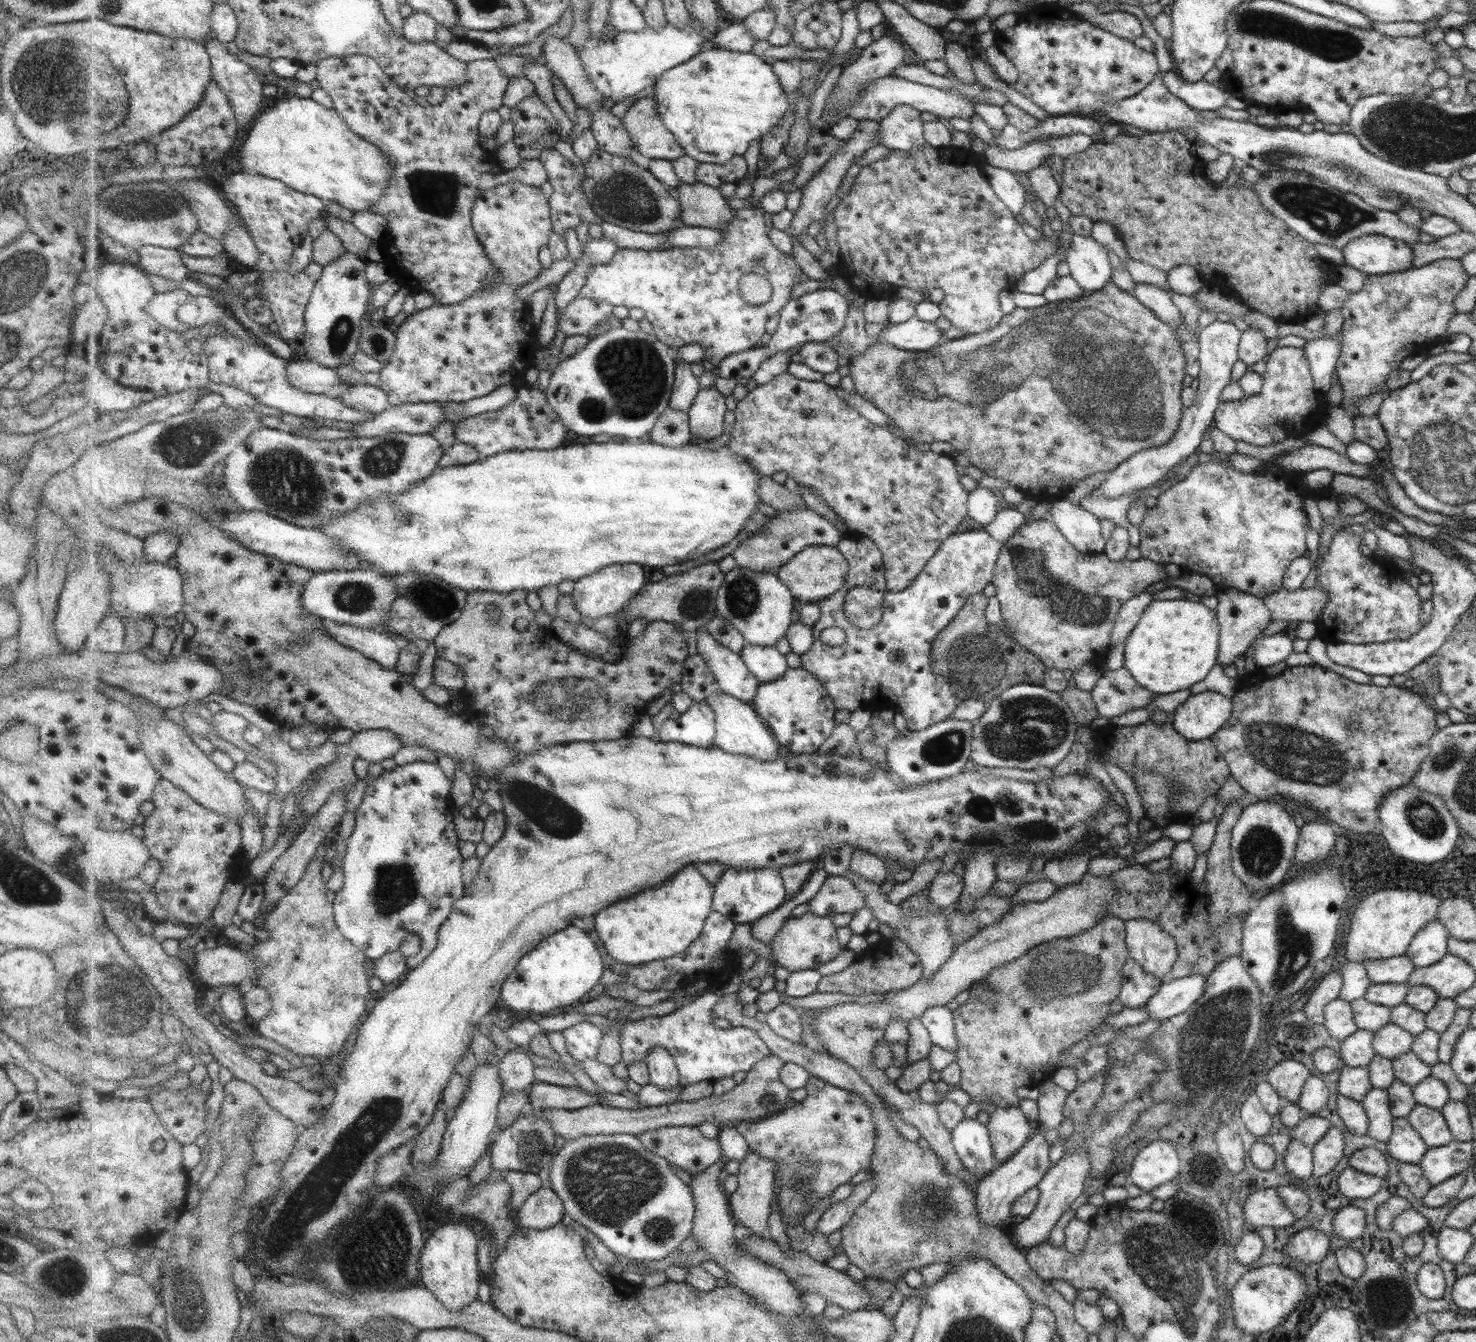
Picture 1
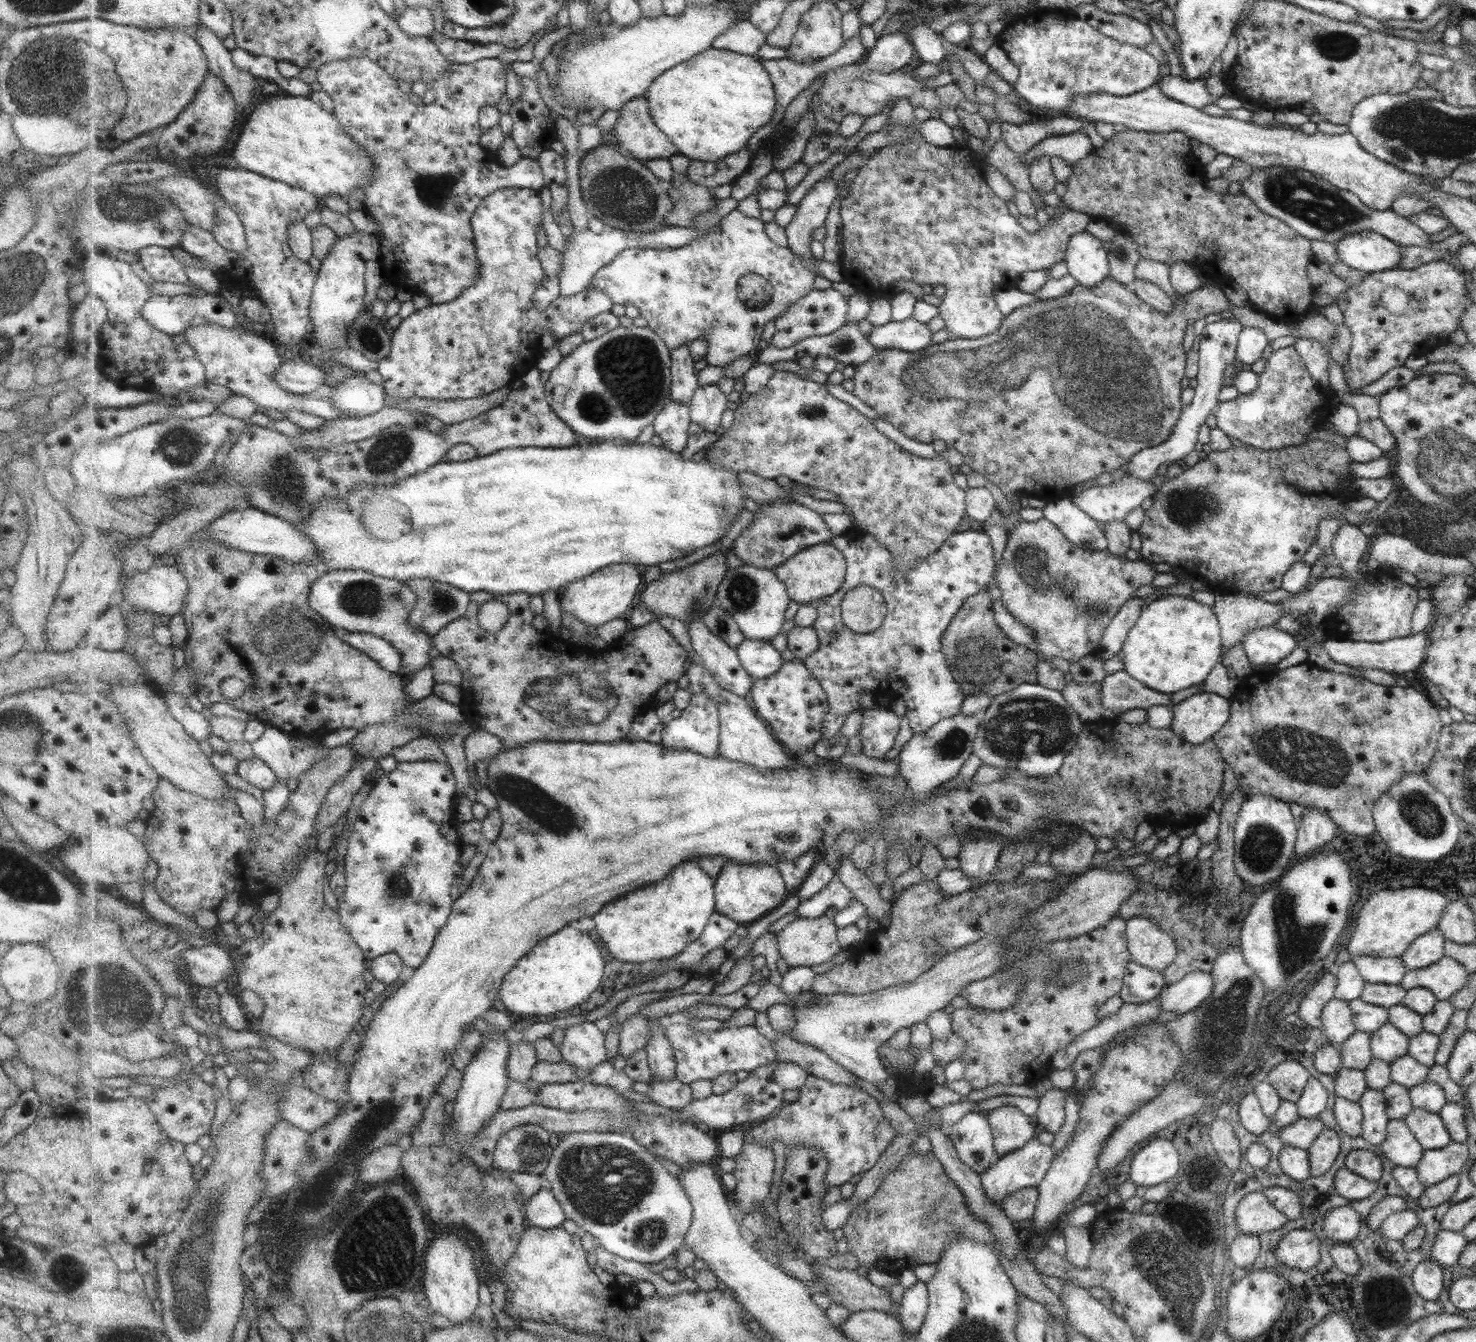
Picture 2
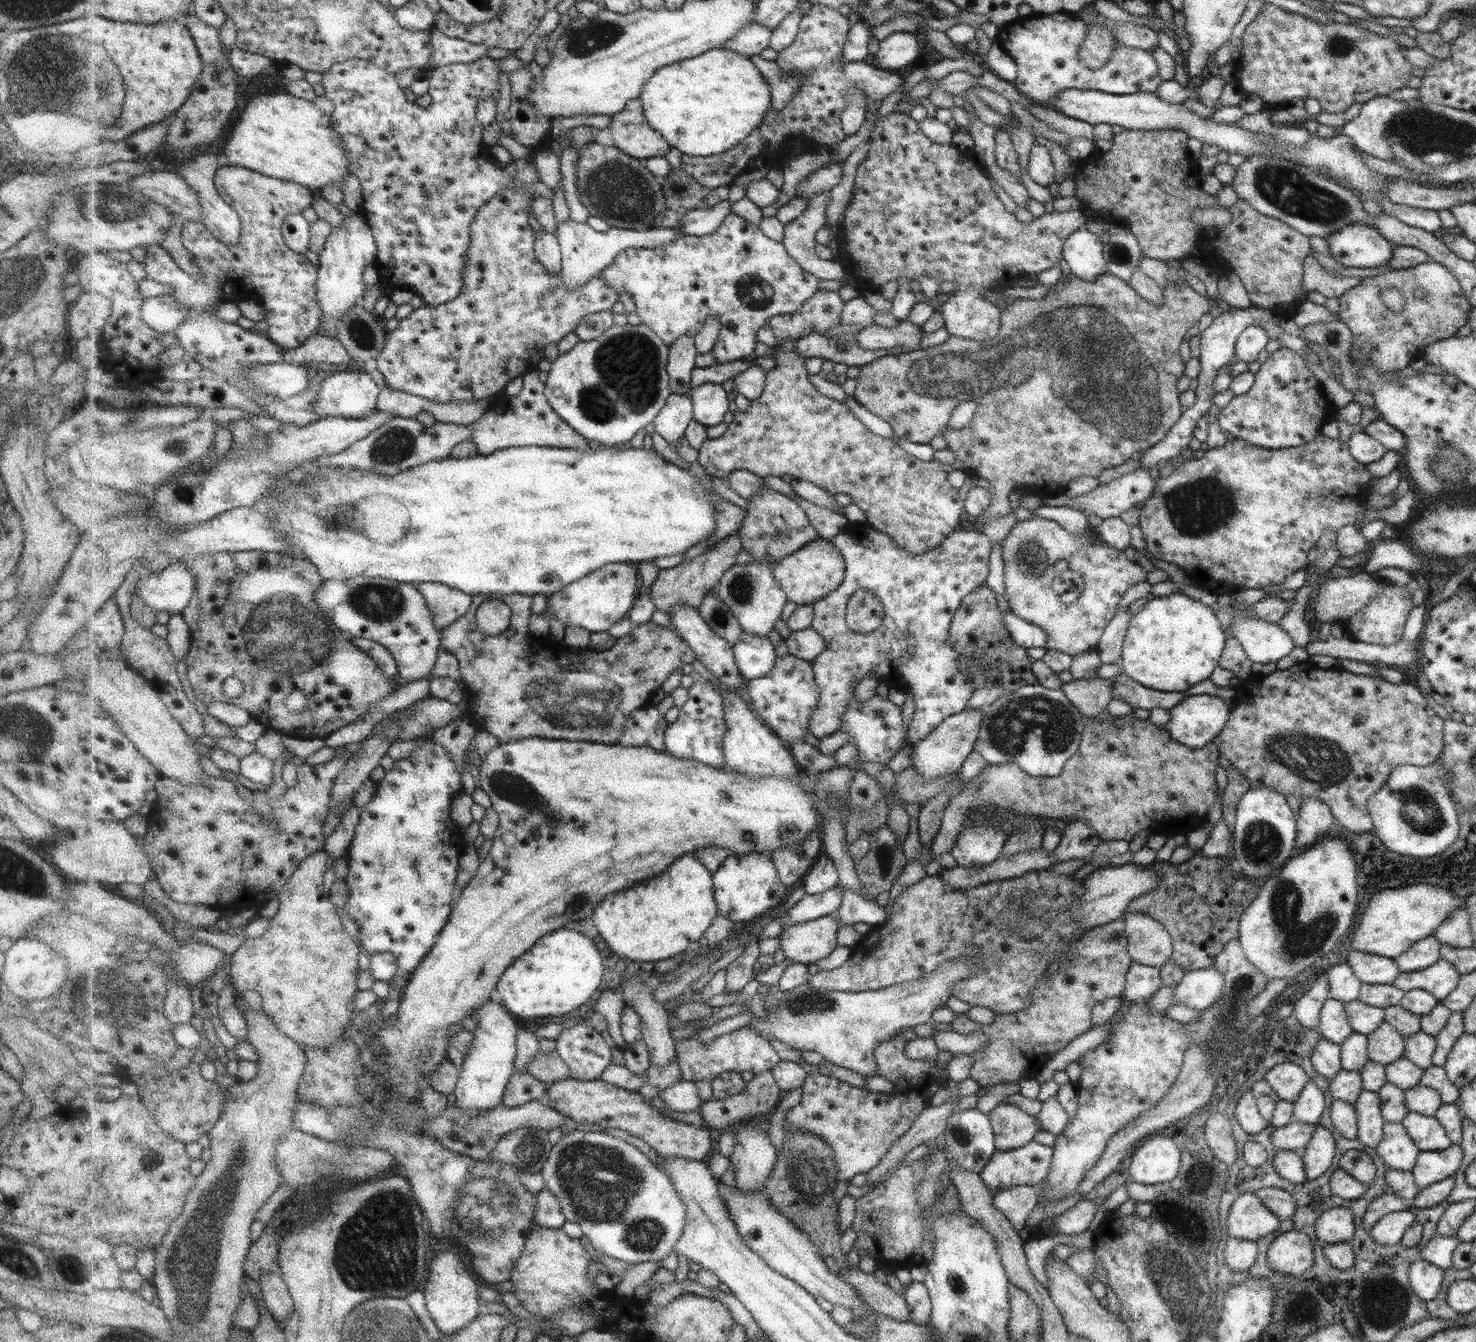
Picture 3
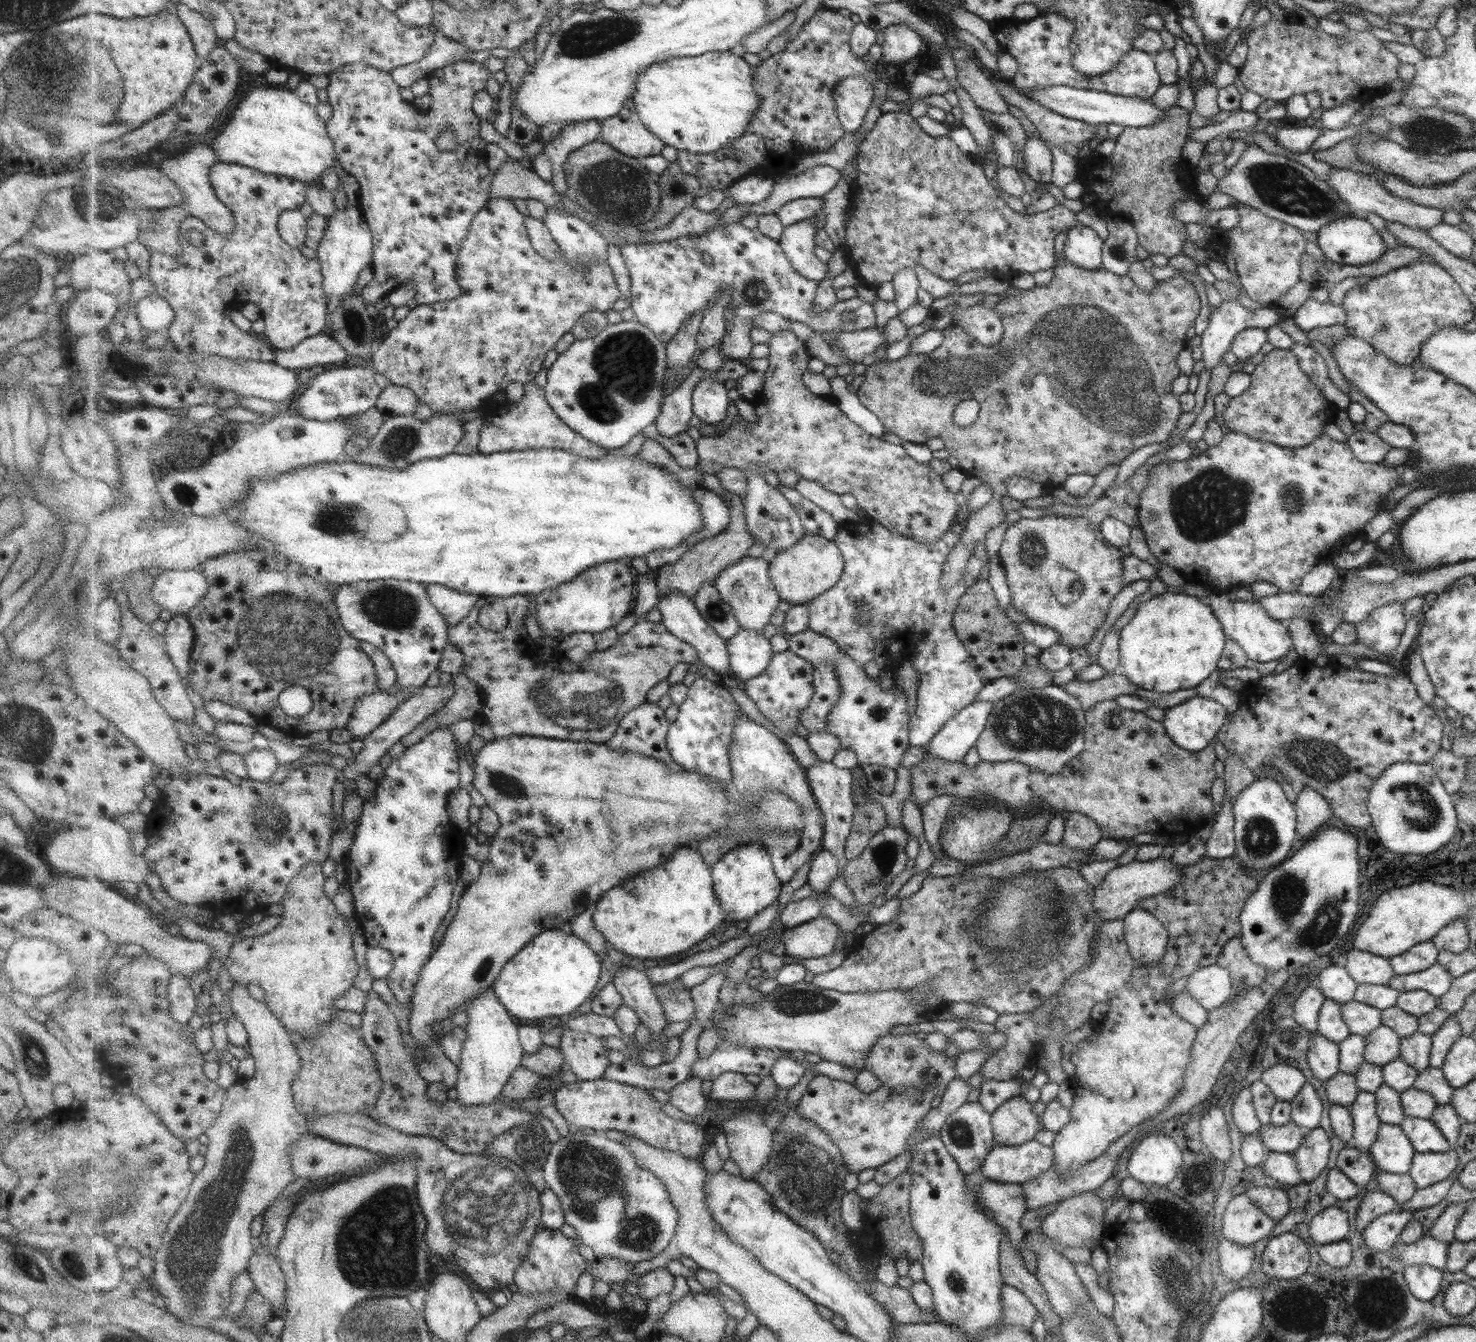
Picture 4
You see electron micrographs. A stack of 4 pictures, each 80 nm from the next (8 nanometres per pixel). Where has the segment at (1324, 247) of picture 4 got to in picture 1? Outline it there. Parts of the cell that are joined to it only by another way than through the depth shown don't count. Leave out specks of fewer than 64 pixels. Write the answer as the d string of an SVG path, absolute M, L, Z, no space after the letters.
M1383 235L1353 238L1341 248L1344 264L1364 275L1382 275L1409 269L1414 252L1411 246Z

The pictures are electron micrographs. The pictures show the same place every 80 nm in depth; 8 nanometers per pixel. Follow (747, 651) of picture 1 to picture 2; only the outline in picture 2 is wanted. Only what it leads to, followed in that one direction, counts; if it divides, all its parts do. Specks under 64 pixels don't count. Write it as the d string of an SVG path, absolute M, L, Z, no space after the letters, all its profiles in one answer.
M747 639L736 650L743 667L754 680L773 676L785 664L781 652L770 642Z

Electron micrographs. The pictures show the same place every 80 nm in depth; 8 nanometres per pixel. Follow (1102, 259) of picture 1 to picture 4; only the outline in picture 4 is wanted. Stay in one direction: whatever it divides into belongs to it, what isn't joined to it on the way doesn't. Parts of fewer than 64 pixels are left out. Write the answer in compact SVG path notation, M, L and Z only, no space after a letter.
M1077 224L1065 234L1062 255L1080 269L1097 270L1101 264L1101 238L1091 228Z

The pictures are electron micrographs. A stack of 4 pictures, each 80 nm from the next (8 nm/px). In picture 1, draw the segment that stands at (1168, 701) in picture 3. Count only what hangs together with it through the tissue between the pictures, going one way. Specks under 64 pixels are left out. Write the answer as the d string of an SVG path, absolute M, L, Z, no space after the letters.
M1125 666L1103 671L1090 693L1097 718L1106 721L1135 709L1145 709L1156 695L1139 686Z

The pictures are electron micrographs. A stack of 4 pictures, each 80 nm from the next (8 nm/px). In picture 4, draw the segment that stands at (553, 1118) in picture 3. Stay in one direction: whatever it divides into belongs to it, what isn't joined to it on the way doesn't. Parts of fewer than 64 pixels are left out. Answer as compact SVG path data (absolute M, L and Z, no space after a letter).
M373 991L366 992L366 1003L363 1011L361 1035L370 1046L378 1063L385 1088L374 1111L374 1120L405 1135L413 1137L432 1137L443 1142L447 1147L461 1154L483 1155L505 1132L521 1126L535 1124L536 1118L527 1108L511 1108L508 1104L497 1101L489 1105L467 1106L459 1100L448 1100L447 1103L431 1100L427 1094L430 1084L420 1076L414 1062L414 1048L406 1043L402 1036L401 1026L395 1014L389 1010L387 1003Z

